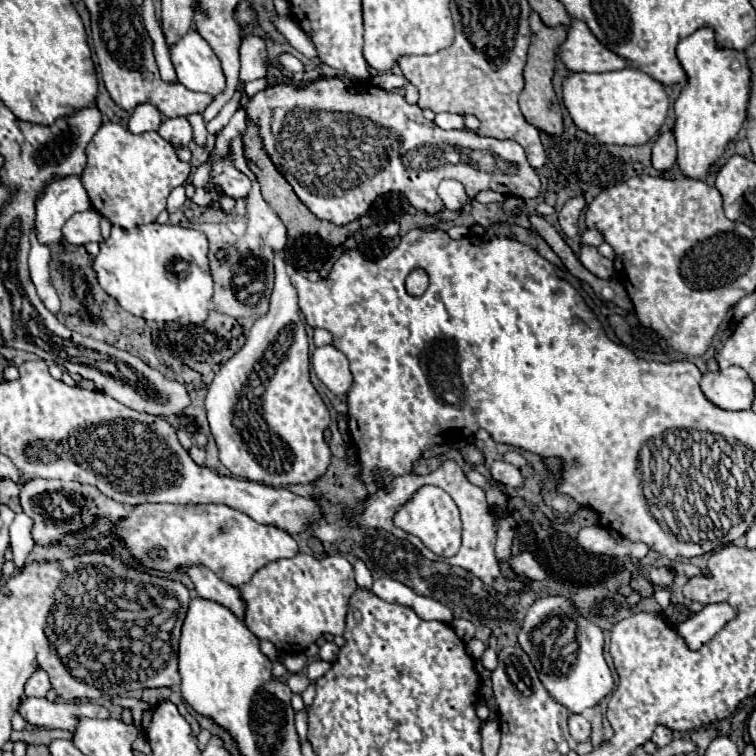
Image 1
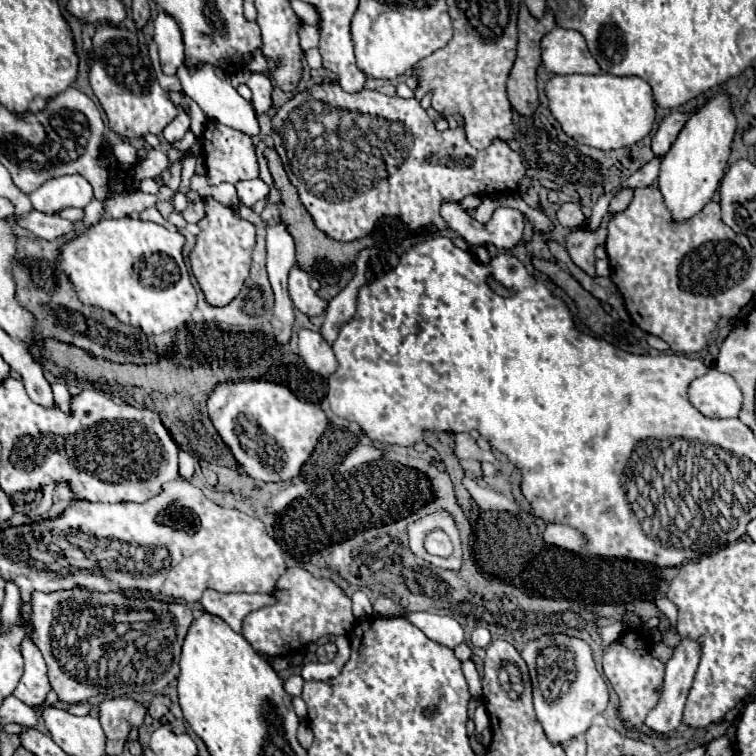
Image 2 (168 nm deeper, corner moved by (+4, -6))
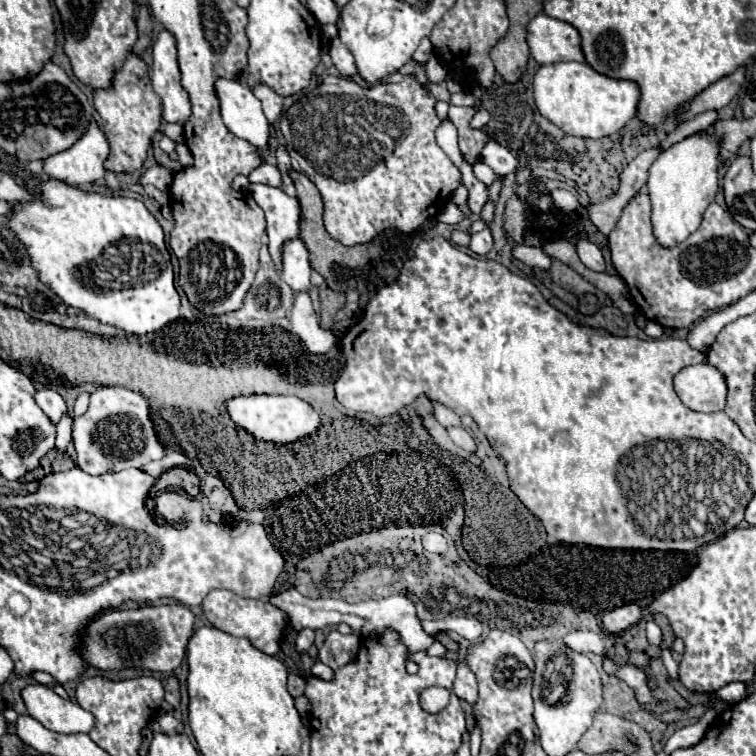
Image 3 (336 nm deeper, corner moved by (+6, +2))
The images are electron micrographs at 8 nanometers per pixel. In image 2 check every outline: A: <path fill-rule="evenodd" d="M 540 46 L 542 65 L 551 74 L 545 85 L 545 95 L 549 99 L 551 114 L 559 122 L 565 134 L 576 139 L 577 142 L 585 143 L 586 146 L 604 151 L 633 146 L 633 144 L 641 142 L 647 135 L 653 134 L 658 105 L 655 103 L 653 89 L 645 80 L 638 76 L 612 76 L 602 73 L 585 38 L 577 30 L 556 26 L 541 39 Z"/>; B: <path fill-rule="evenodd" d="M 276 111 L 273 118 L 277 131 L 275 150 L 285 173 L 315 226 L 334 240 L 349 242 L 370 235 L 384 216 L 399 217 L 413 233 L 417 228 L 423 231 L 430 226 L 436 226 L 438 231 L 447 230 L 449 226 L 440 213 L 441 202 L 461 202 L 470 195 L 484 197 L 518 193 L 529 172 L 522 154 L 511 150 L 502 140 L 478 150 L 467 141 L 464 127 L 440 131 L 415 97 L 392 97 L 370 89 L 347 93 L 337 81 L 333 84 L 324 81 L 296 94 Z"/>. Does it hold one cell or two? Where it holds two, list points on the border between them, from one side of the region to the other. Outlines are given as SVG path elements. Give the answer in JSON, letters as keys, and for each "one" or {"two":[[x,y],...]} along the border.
{"A":{"two":[[602,73],[576,73],[551,75]]},"B":"one"}

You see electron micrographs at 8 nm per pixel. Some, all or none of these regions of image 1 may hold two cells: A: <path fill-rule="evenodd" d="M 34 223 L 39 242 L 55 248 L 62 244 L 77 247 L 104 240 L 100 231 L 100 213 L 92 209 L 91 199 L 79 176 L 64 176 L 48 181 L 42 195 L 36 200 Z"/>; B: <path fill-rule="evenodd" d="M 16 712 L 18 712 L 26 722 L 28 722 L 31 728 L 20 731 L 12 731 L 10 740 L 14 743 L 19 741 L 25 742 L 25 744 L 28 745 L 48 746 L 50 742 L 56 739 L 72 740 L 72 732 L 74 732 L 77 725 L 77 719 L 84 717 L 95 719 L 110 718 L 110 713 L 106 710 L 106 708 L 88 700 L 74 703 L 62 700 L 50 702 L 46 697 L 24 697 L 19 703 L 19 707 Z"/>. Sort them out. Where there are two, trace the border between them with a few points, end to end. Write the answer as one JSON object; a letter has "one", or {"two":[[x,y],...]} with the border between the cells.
{"A":{"two":[[91,209],[77,211],[62,225],[60,233],[63,243]]},"B":{"two":[[31,727],[59,728],[71,733]]}}

